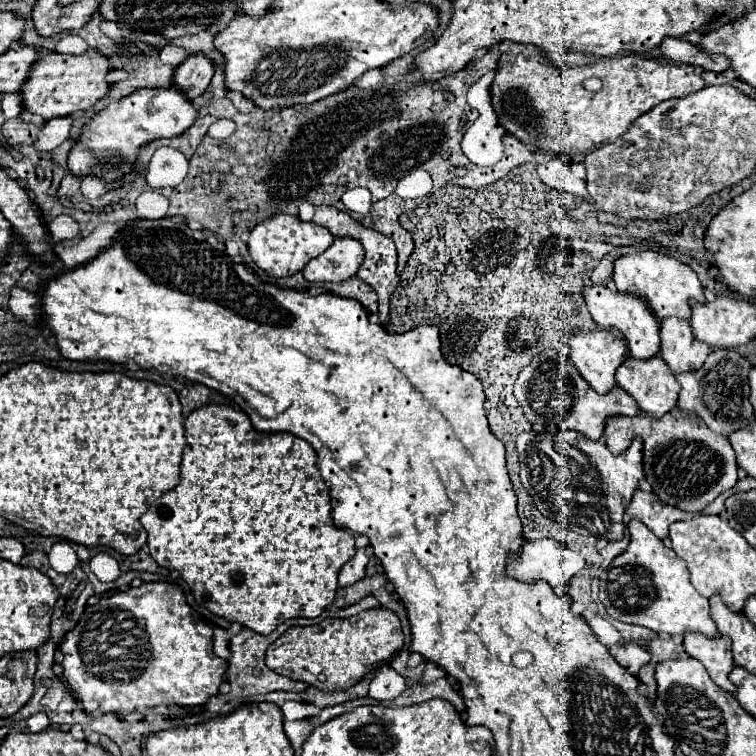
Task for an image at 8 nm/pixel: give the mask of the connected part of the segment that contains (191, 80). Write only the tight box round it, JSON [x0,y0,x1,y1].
[175,54,215,100]

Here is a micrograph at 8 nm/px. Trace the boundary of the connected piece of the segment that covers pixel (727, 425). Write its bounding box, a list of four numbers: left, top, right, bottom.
[677,350,753,436]

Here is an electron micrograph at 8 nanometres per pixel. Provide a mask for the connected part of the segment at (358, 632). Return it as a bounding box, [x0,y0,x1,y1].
[267,608,403,690]

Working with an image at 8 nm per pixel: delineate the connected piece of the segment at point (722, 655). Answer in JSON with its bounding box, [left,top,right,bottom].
[685,634,735,692]

